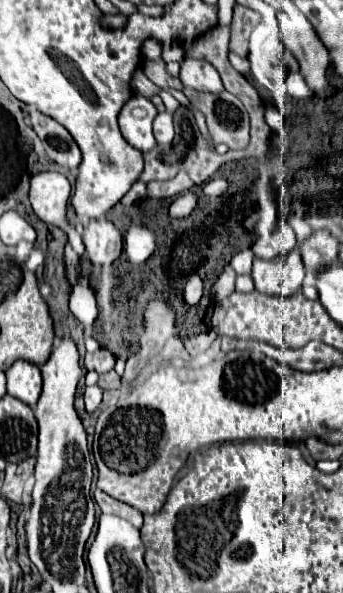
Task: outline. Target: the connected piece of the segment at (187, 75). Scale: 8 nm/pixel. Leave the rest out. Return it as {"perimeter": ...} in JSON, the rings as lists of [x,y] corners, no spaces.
{"perimeter":[[[186,58],[182,62],[182,70],[180,70],[180,80],[184,86],[198,90],[198,92],[222,92],[222,80],[216,72],[216,68],[206,62],[206,60],[196,60],[196,58]]]}

